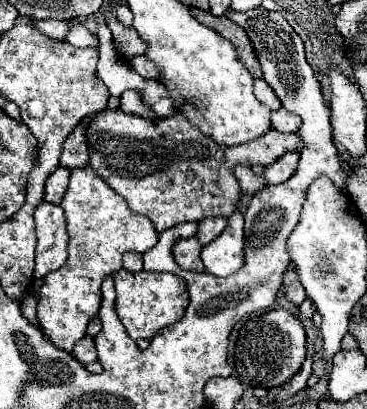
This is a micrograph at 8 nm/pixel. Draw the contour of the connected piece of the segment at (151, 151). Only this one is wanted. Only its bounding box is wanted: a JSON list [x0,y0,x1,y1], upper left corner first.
[87,109,299,231]

